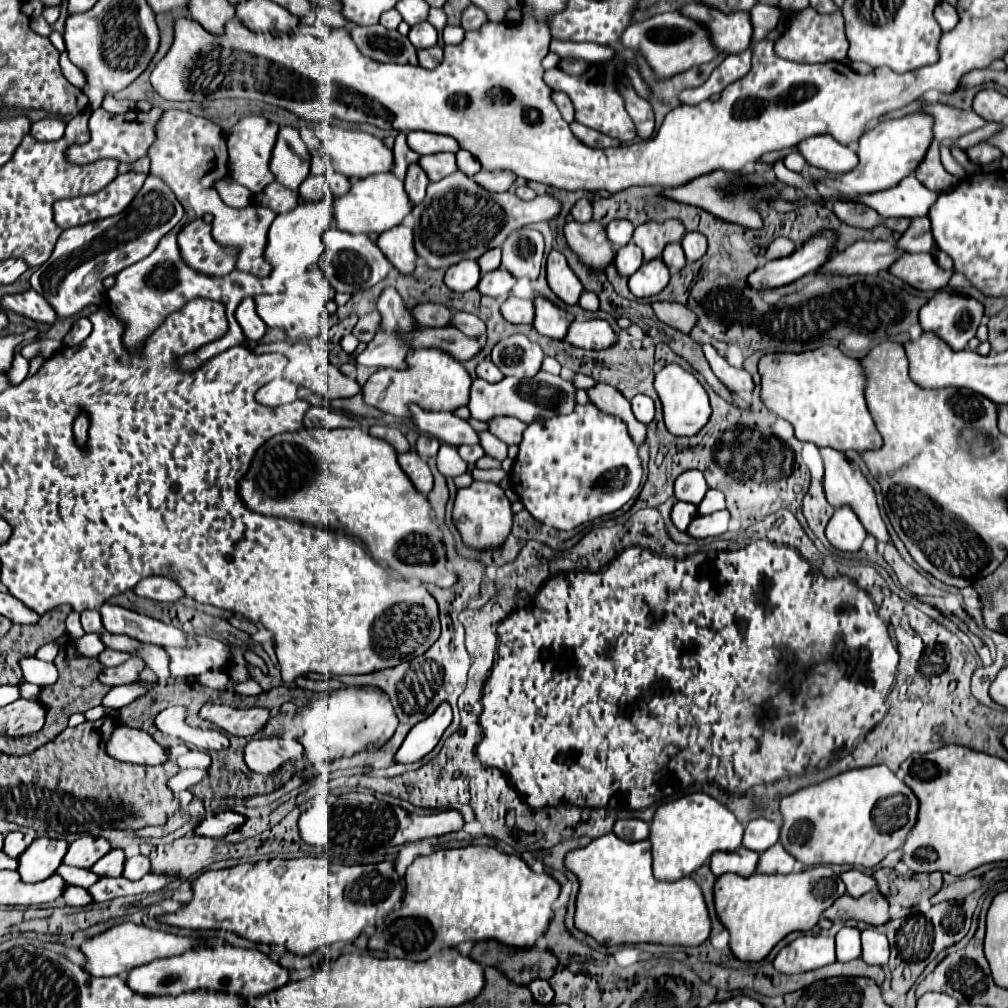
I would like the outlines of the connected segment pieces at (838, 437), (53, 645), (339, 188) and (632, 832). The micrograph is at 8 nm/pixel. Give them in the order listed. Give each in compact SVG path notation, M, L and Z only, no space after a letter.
M822 346L812 352L802 354L766 354L760 358L758 372L762 376L762 402L768 406L768 410L776 412L784 420L788 420L794 426L794 434L802 442L814 442L816 446L830 446L840 452L856 450L878 450L882 448L882 436L876 430L876 424L872 420L872 414L866 404L866 370L860 364L860 360L850 358L842 354L834 346Z
M50 642L46 646L42 646L38 652L36 652L36 658L44 660L44 662L54 662L59 651L59 645L56 642Z
M330 172L326 174L326 182L330 186L330 194L338 196L338 194L346 194L346 190L350 190L350 180L344 174L338 172Z
M618 820L614 824L614 834L624 840L646 840L650 836L650 826L644 820Z

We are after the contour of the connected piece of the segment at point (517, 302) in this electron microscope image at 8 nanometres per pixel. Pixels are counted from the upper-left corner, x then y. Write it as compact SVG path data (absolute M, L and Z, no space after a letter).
M510 296L502 304L502 316L512 324L534 324L534 300L522 300L516 296Z

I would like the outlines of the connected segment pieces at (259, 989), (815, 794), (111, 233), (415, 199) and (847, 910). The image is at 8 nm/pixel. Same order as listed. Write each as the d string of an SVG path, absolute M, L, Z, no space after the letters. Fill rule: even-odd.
M214 946L214 950L190 950L182 956L160 958L146 966L138 966L130 972L130 988L138 994L164 996L182 994L186 990L226 990L244 996L262 996L276 990L290 981L290 972L279 963L272 961L260 950L244 950L234 946Z
M870 766L842 772L820 784L784 796L780 800L780 812L784 818L780 842L790 854L794 854L794 858L804 862L806 866L850 864L874 868L884 860L888 852L900 848L906 842L908 834L912 832L918 820L918 798L902 780L896 778L896 774L888 766ZM876 808L880 808L878 812L882 812L880 818L876 816Z
M150 174L126 212L66 228L60 234L52 256L30 276L30 284L52 306L56 318L74 316L88 304L104 302L106 290L102 280L152 254L160 238L170 232L182 216L184 208L174 192L160 178Z
M414 164L414 166L410 166L404 182L406 182L406 192L410 196L410 202L414 206L420 204L424 200L424 196L426 196L426 186L430 182L428 176L426 176L426 172L418 164Z
M872 890L870 894L864 894L860 898L852 898L852 896L842 896L838 898L838 902L832 904L832 908L826 912L826 916L834 918L854 918L854 920L862 920L868 922L872 926L882 926L890 920L890 912L888 912L890 904L888 900L878 894L878 890Z

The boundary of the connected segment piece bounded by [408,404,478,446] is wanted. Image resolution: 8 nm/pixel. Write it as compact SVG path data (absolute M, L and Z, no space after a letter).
M408 406L412 424L420 432L428 432L440 442L452 444L452 446L462 446L462 444L478 444L478 434L472 430L472 426L454 416L452 412L428 412L422 410L420 406Z

